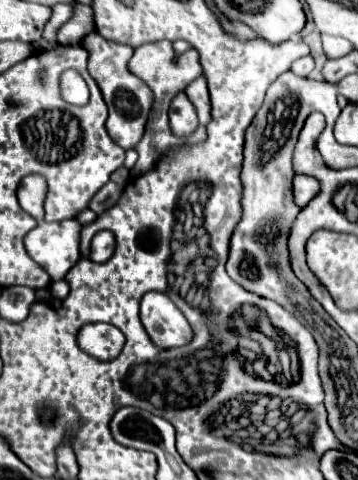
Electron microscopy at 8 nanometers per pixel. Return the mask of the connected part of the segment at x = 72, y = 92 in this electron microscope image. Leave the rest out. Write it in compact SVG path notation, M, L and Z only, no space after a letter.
M65 70L61 74L61 96L73 106L83 106L89 100L89 88L85 80L75 70Z

